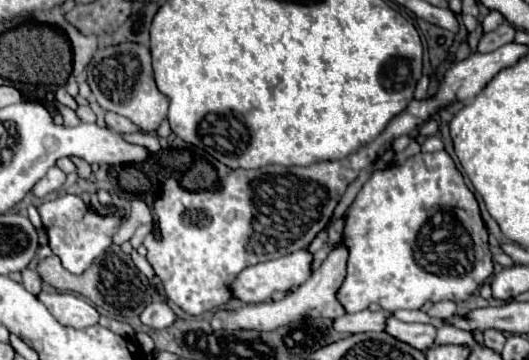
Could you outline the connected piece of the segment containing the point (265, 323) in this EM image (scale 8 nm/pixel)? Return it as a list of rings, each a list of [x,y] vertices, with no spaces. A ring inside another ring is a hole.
[[[336,246],[328,258],[320,264],[320,268],[304,282],[298,286],[294,292],[290,292],[284,300],[278,302],[262,302],[262,304],[246,304],[242,308],[234,310],[216,310],[212,316],[212,328],[216,330],[260,330],[260,332],[270,332],[276,330],[284,324],[290,324],[294,320],[304,320],[304,318],[340,318],[346,314],[342,312],[342,304],[336,300],[336,292],[342,288],[344,276],[346,276],[346,260],[348,260],[348,248],[346,246]]]

